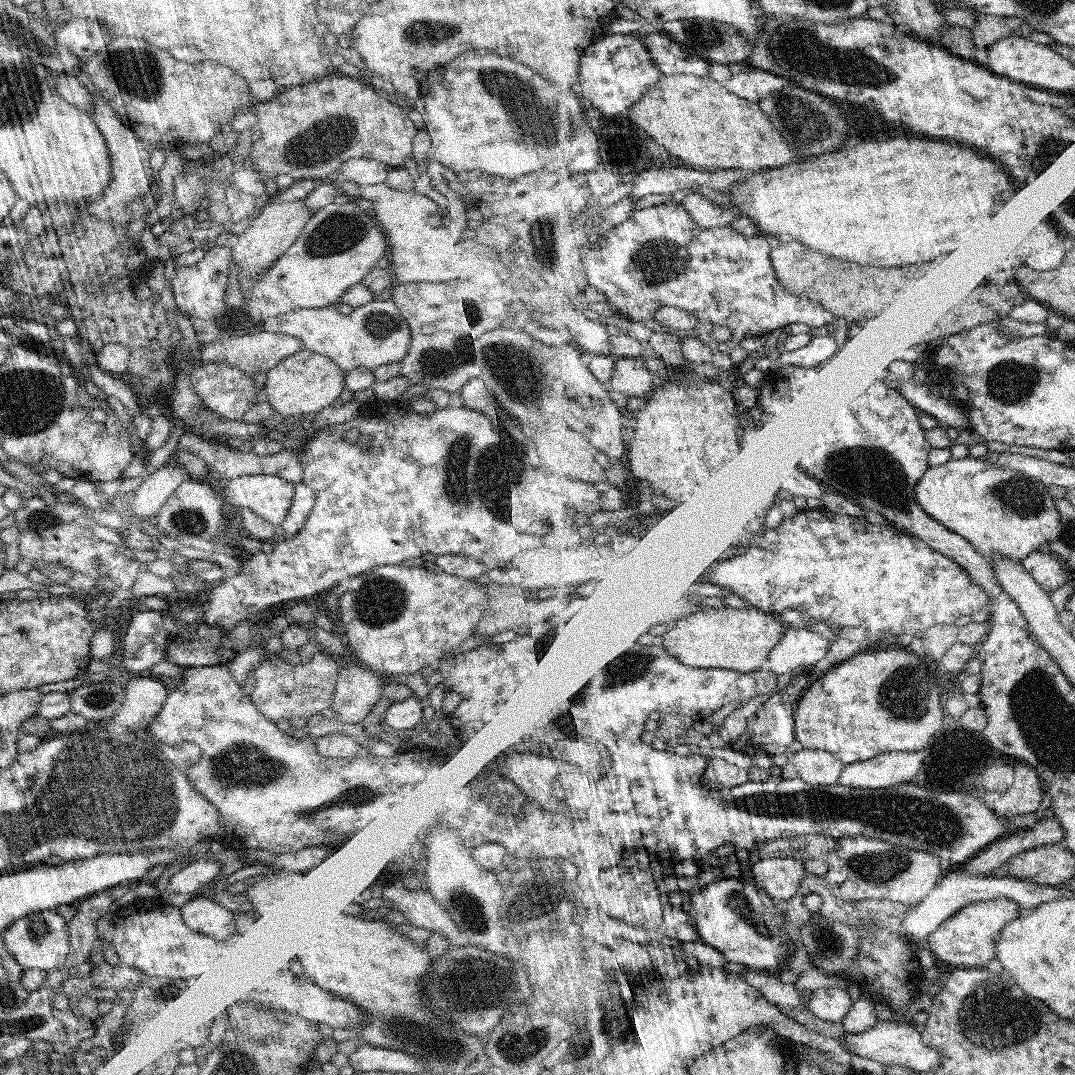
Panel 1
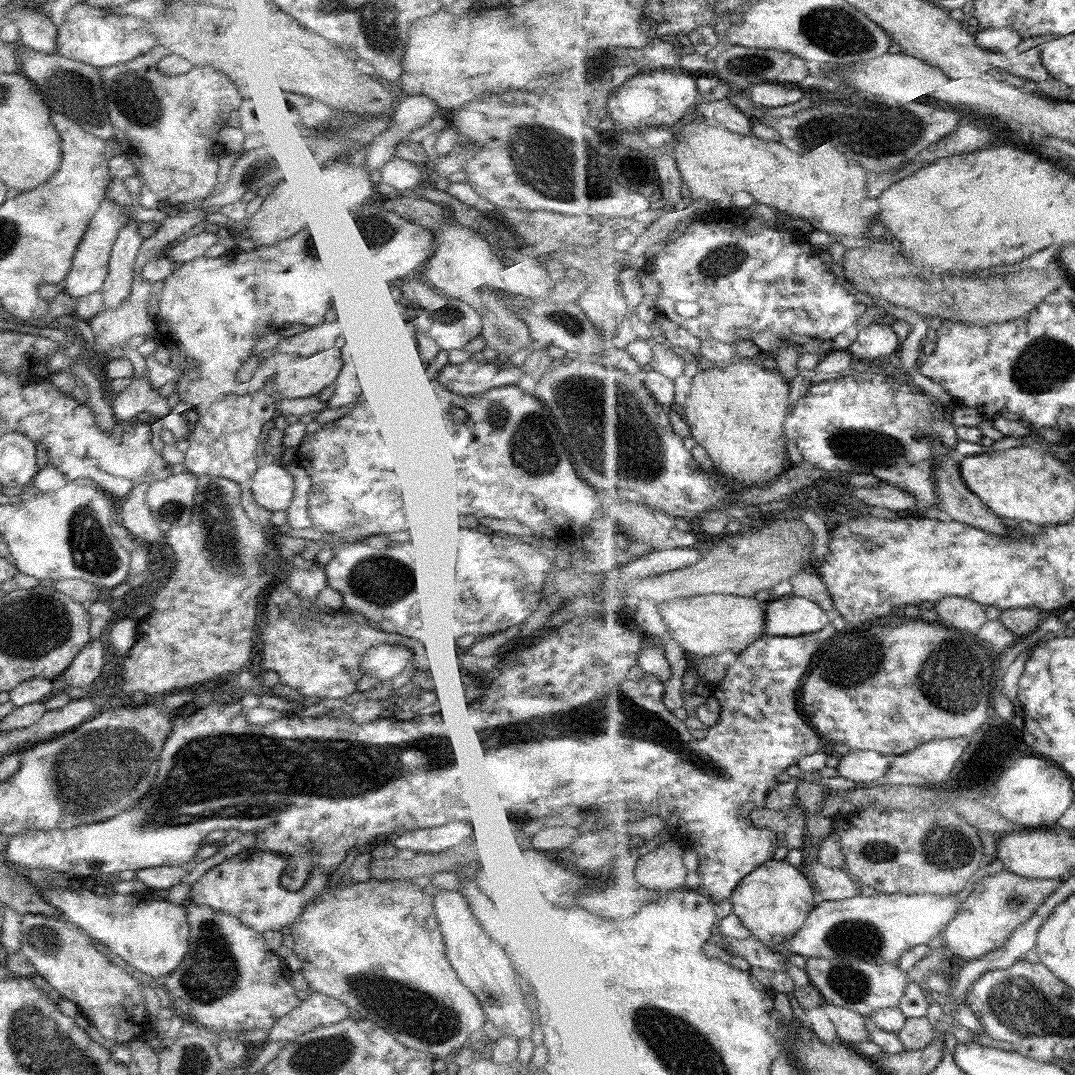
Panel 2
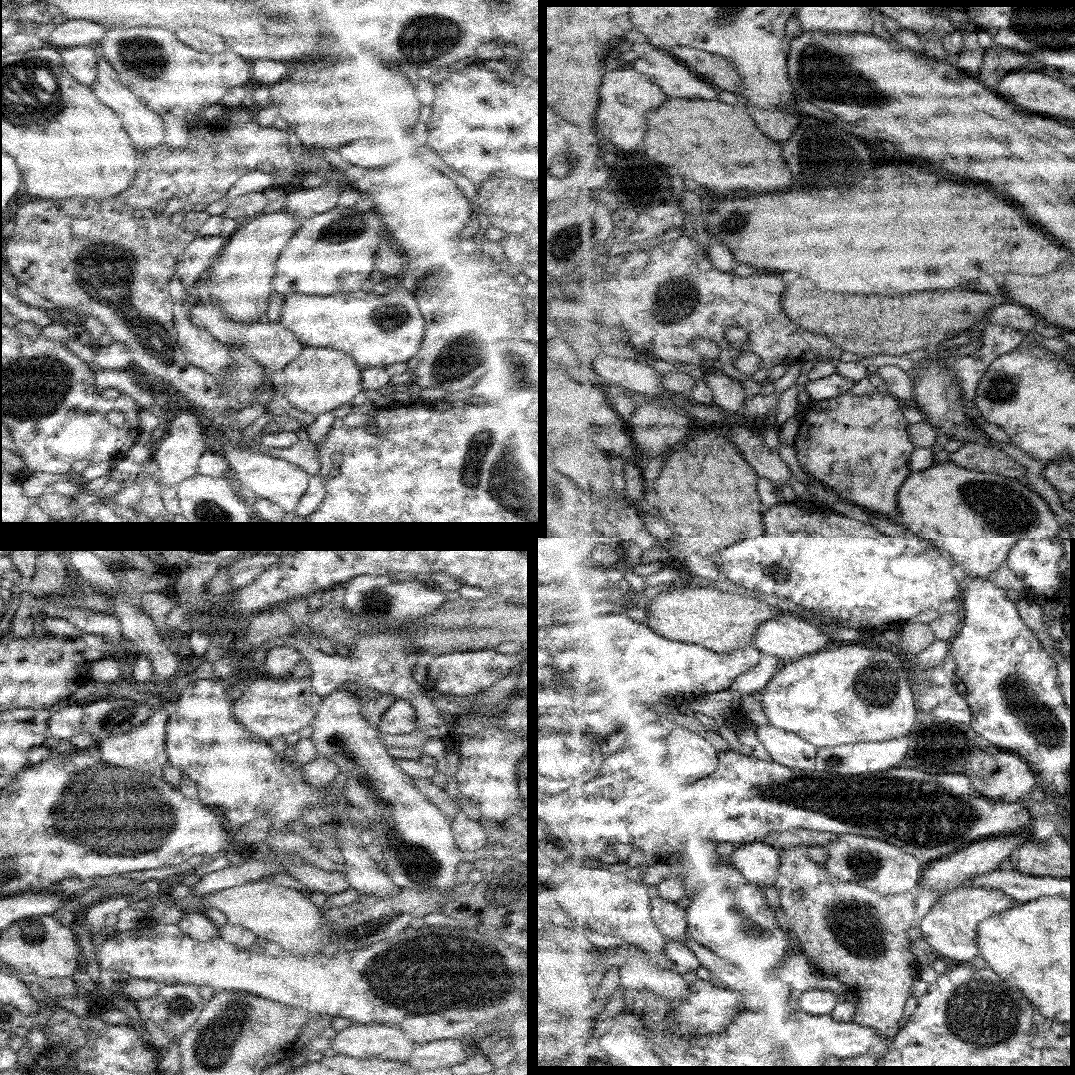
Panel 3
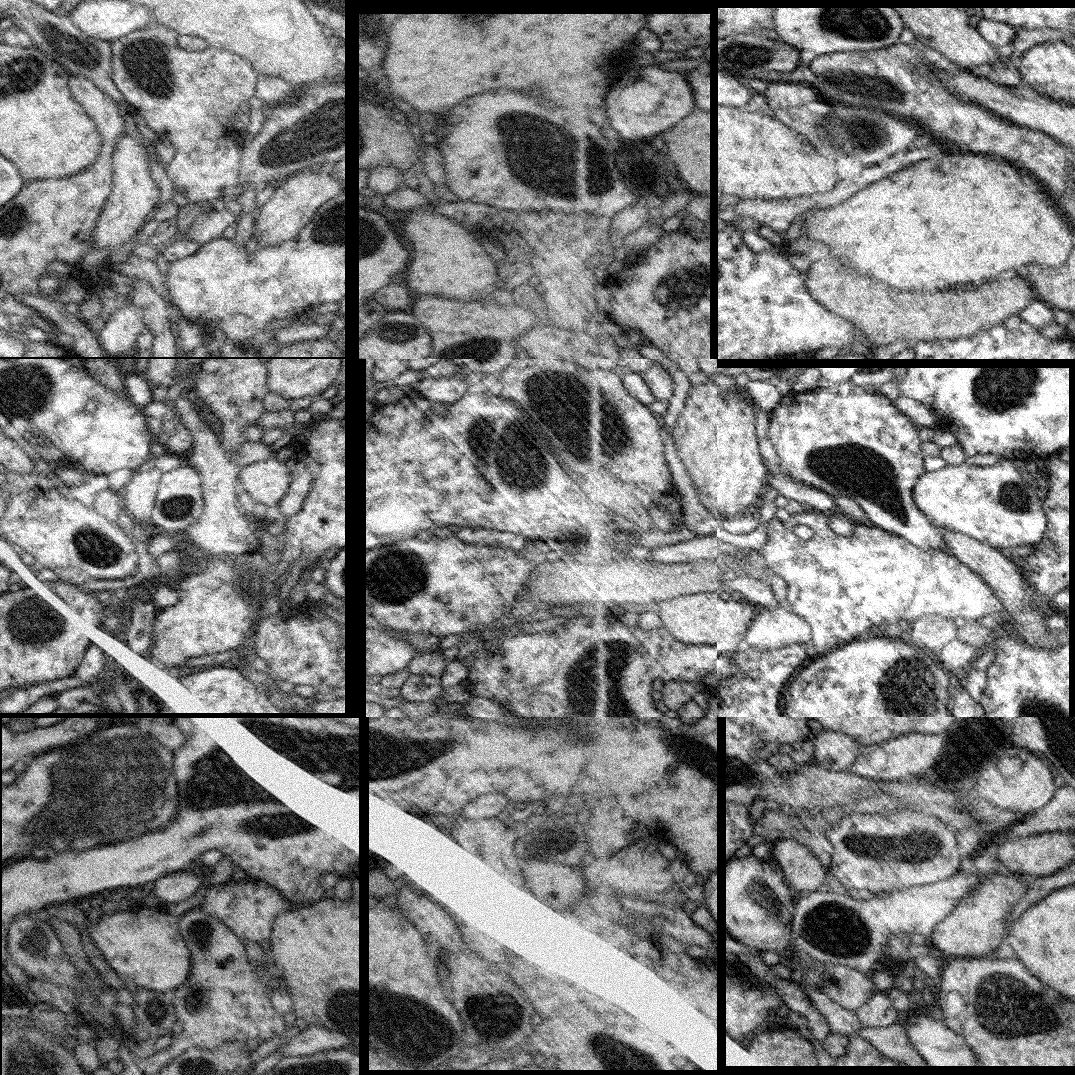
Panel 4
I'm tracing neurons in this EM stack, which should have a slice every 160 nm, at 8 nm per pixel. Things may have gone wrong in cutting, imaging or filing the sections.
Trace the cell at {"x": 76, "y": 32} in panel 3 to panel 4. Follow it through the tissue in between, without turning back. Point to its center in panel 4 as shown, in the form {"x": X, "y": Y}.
{"x": 105, "y": 20}

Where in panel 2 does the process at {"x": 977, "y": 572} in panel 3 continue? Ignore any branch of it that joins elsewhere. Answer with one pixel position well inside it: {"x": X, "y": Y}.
{"x": 1029, "y": 485}

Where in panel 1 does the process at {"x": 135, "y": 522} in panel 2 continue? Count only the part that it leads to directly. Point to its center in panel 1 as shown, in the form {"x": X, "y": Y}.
{"x": 156, "y": 489}

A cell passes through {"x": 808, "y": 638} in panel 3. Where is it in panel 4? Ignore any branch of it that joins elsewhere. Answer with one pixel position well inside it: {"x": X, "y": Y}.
{"x": 776, "y": 628}

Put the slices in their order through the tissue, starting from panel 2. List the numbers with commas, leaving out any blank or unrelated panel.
2, 4, 1, 3

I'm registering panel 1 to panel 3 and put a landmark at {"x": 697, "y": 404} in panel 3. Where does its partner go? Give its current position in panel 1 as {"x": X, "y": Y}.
{"x": 674, "y": 374}

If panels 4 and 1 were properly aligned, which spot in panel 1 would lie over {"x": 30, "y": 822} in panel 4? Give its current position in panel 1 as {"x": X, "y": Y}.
{"x": 28, "y": 816}

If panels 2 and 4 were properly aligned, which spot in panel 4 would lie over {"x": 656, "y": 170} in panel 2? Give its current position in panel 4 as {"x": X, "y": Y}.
{"x": 661, "y": 166}

